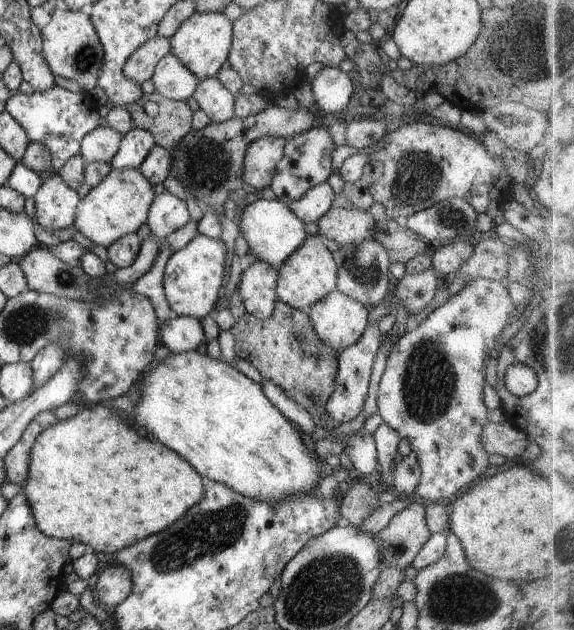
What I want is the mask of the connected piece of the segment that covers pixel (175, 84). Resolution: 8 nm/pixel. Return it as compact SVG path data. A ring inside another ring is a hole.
M171 53L159 60L150 80L156 92L175 101L187 101L200 82L197 76L193 76Z

